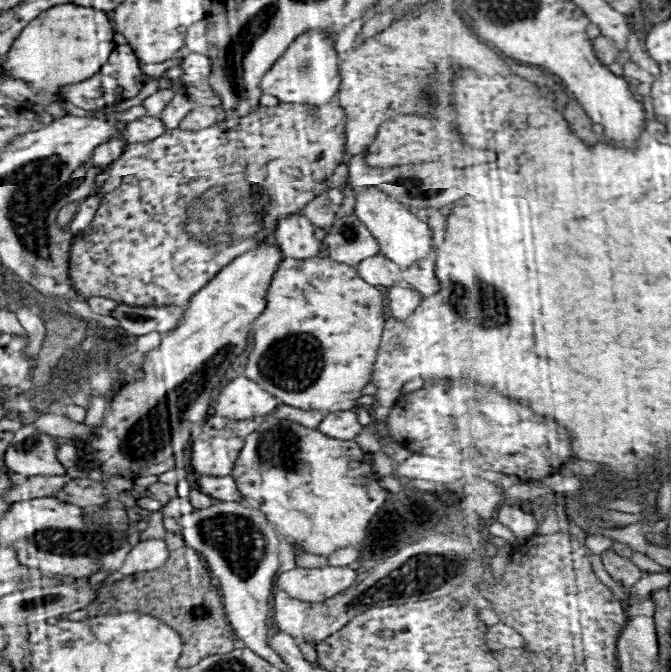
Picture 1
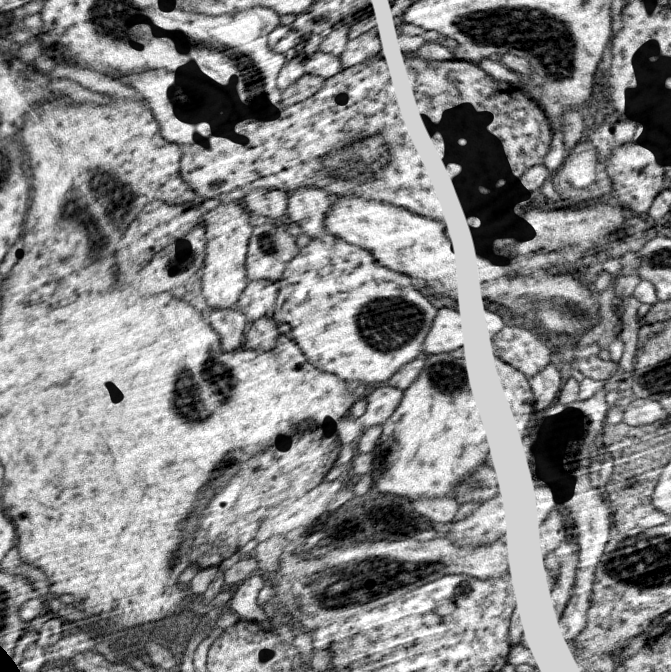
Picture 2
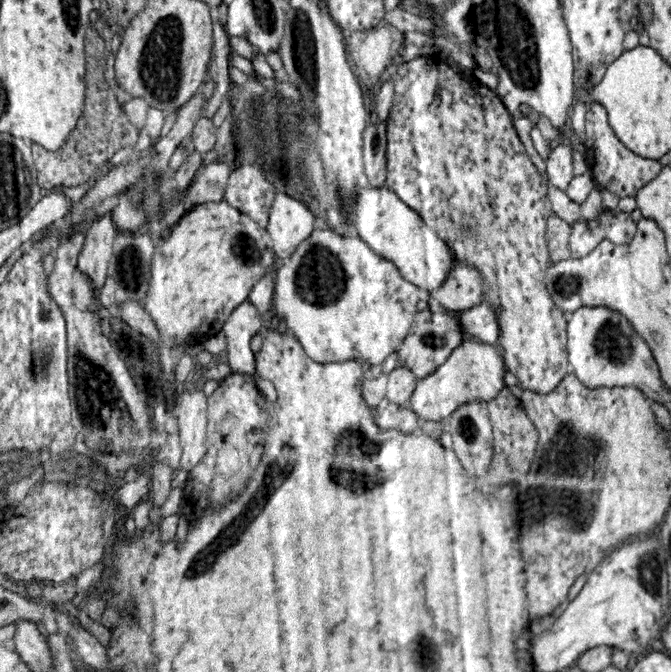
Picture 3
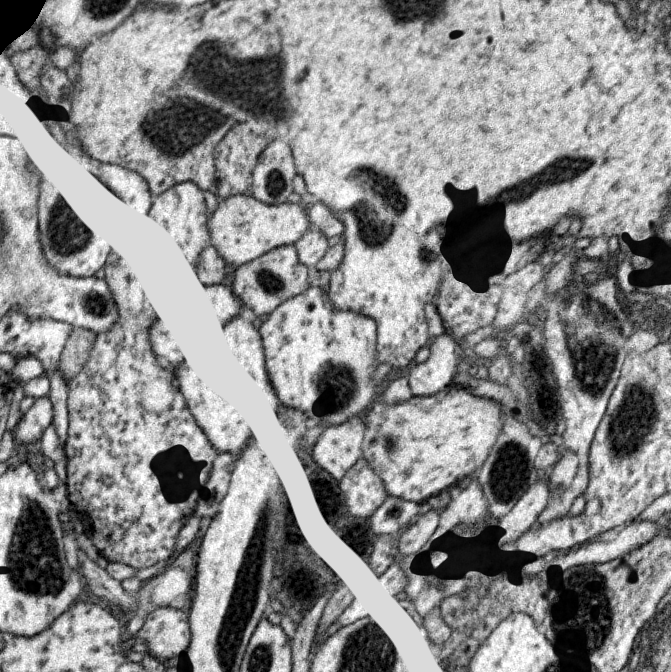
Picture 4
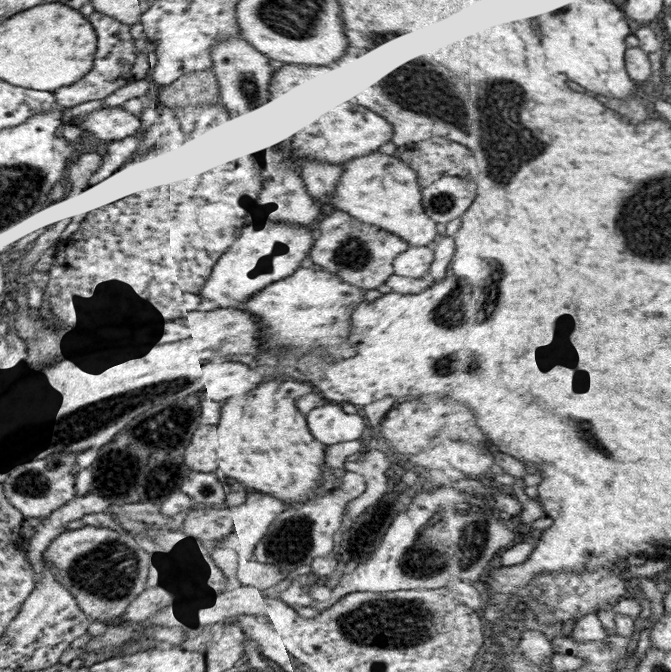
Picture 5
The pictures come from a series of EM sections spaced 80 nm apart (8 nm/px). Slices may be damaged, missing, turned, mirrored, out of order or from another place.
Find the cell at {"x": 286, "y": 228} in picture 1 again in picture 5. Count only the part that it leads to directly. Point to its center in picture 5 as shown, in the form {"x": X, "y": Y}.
{"x": 241, "y": 70}

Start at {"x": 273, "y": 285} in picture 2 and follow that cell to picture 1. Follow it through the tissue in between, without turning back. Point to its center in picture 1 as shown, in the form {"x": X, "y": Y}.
{"x": 379, "y": 272}

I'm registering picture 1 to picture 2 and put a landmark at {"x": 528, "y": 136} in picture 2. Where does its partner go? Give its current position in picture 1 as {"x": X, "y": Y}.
{"x": 87, "y": 276}

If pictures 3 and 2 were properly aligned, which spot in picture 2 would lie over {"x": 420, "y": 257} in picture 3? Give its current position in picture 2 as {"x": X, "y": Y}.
{"x": 356, "y": 220}

